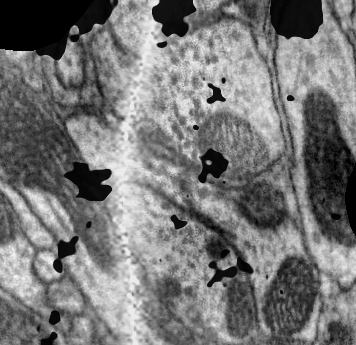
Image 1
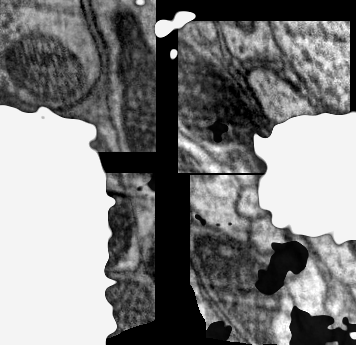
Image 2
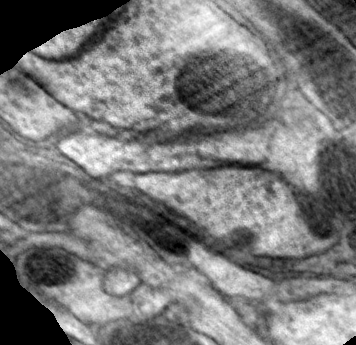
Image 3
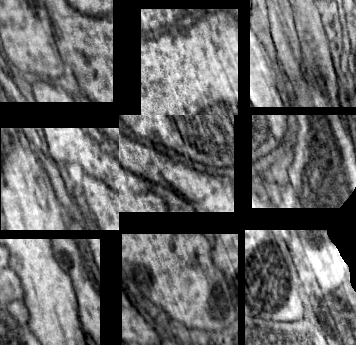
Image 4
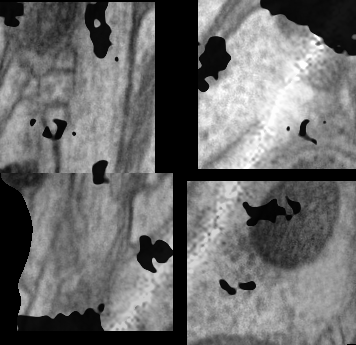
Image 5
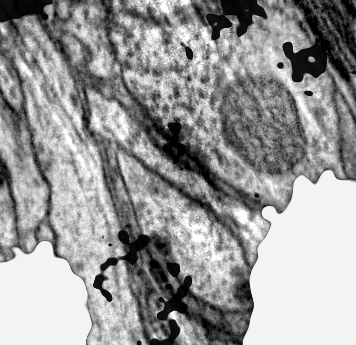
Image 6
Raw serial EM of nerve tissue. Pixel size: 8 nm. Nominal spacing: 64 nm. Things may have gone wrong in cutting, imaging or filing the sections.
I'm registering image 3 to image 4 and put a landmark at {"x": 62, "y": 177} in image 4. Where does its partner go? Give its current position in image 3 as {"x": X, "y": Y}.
{"x": 114, "y": 190}

